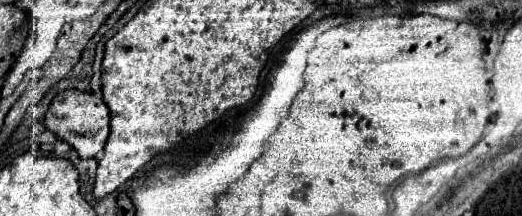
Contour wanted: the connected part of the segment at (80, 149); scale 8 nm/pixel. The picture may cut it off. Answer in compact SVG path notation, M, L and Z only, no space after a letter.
M75 88L59 92L53 98L53 102L45 114L45 126L57 138L71 144L81 158L93 158L97 152L103 150L105 140L109 136L109 120L111 120L111 114L109 114L107 104L103 102L103 98L99 98L93 92L81 92Z

